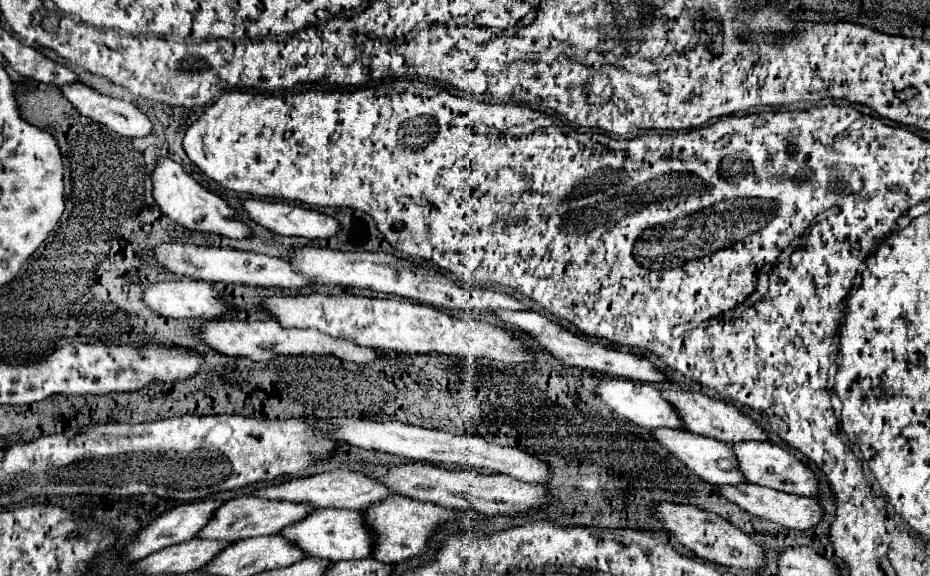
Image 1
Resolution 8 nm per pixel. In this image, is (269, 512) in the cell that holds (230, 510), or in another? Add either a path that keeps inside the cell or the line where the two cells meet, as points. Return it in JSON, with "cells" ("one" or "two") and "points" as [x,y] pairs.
{"cells":"one","points":[[250,509]]}

